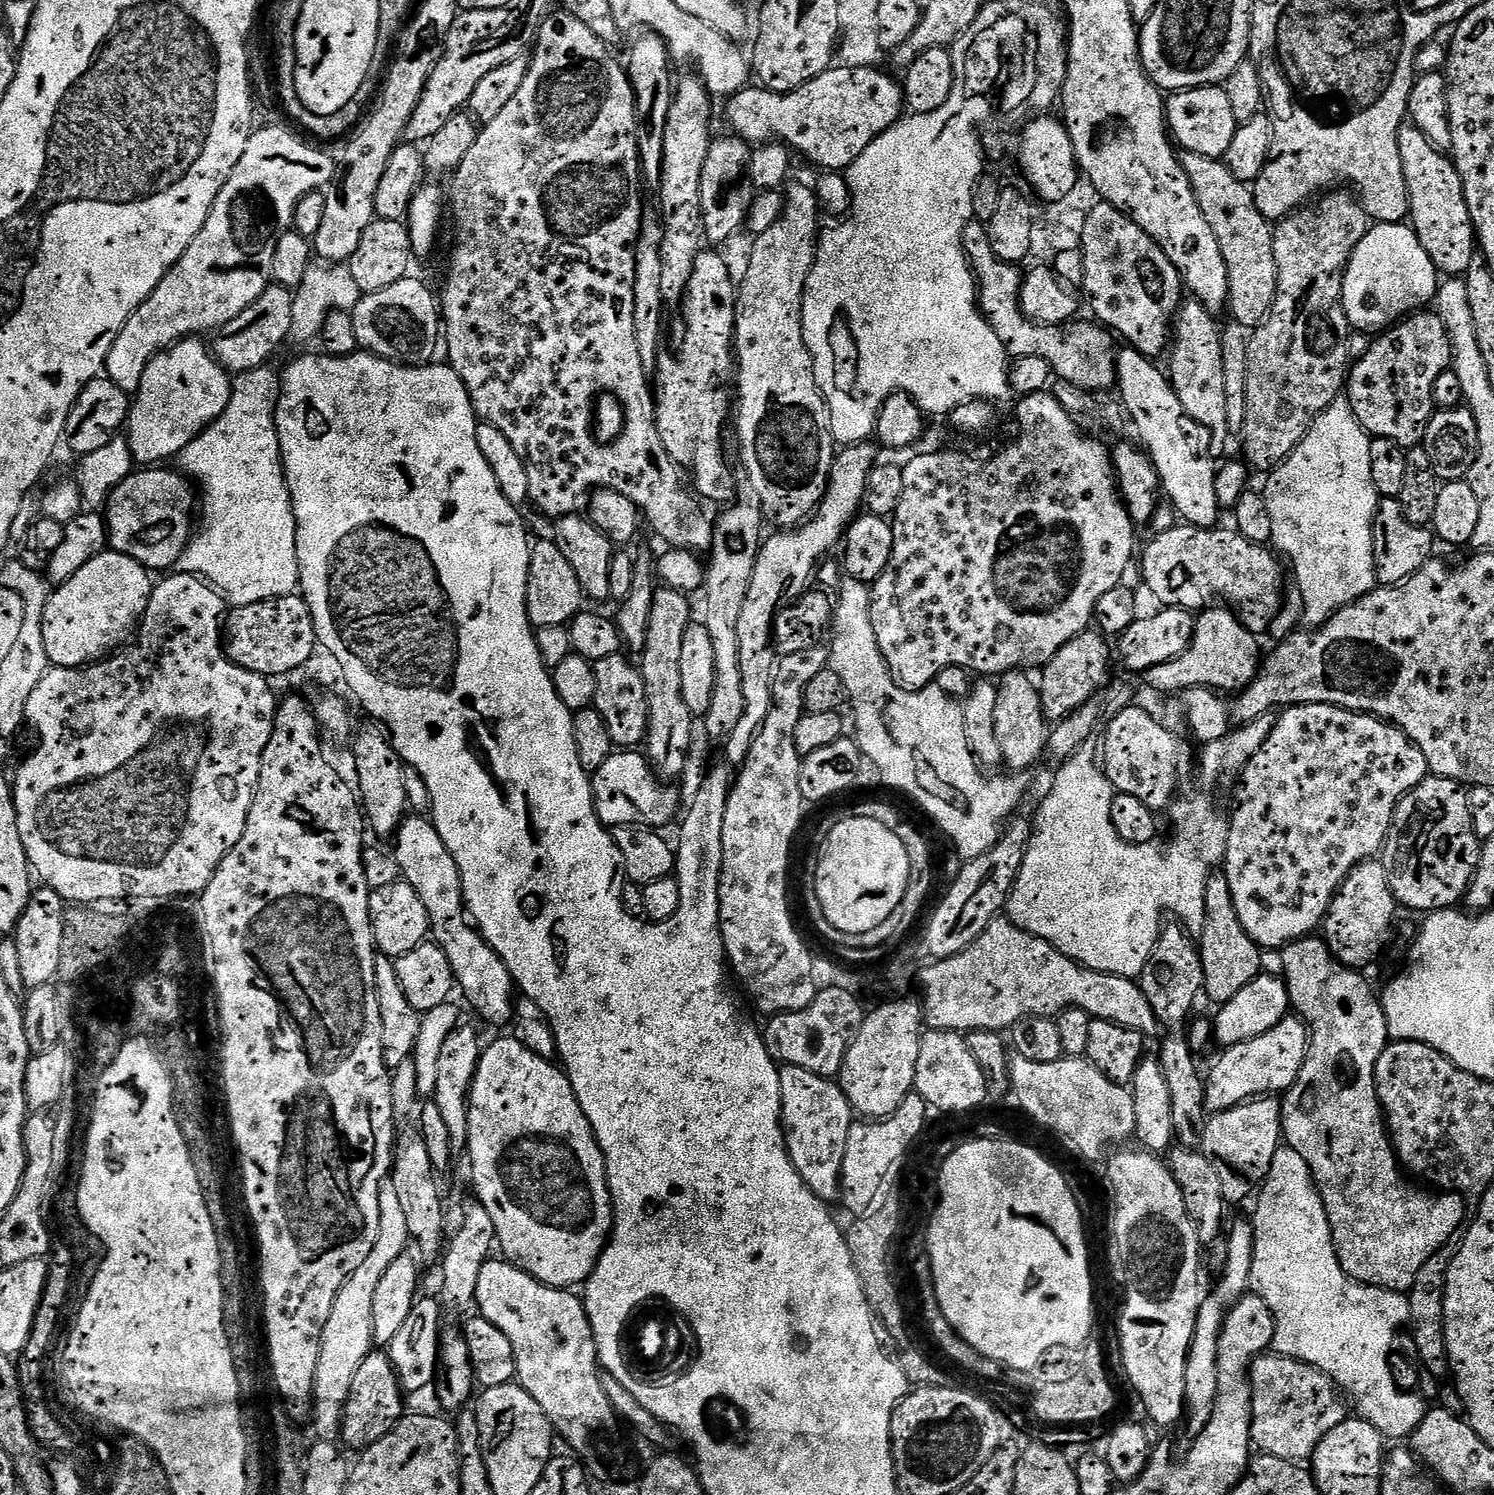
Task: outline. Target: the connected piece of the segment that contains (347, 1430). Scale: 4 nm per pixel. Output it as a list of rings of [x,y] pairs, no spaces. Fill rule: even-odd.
[[[384,1350],[369,1352],[362,1366],[358,1366],[358,1374],[354,1374],[354,1386],[350,1386],[348,1402],[338,1425],[341,1438],[357,1450],[369,1448],[400,1423],[406,1412],[404,1399],[406,1396],[400,1386],[400,1377],[392,1366],[391,1355]]]

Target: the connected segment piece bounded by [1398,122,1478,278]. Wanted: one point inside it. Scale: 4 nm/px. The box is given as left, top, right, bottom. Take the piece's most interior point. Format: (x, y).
(1437, 208)

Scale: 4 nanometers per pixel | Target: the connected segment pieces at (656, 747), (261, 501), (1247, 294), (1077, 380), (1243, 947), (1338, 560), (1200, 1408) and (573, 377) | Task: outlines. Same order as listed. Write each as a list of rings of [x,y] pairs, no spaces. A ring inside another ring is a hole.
[[[667,586],[657,587],[650,606],[650,626],[646,630],[646,646],[638,660],[638,667],[648,699],[648,738],[646,755],[649,764],[661,777],[680,776],[692,752],[692,724],[694,717],[682,702],[682,637],[693,623],[692,604],[683,591]]]
[[[263,366],[239,373],[232,380],[232,397],[226,406],[226,410],[213,424],[208,426],[206,431],[196,435],[181,450],[178,457],[178,463],[180,463],[178,465],[179,471],[195,481],[199,491],[202,493],[202,515],[199,517],[198,527],[193,531],[192,538],[189,540],[186,550],[180,555],[179,571],[189,572],[191,576],[198,576],[201,580],[207,580],[232,608],[246,607],[252,603],[278,599],[279,596],[291,596],[300,587],[300,571],[298,570],[298,558],[296,557],[296,519],[294,518],[294,506],[290,498],[288,483],[284,477],[284,459],[280,457],[280,443],[278,442],[278,434],[276,433],[276,403],[280,397],[282,380],[278,372],[275,372],[270,367]]]
[[[1181,151],[1179,157],[1180,164],[1192,183],[1194,196],[1198,198],[1198,206],[1202,206],[1202,214],[1206,217],[1206,222],[1210,222],[1210,230],[1214,230],[1214,238],[1218,238],[1218,246],[1222,246],[1222,258],[1226,258],[1226,274],[1230,278],[1227,309],[1231,317],[1243,328],[1255,330],[1272,309],[1278,286],[1278,266],[1274,262],[1272,241],[1273,225],[1258,210],[1255,191],[1245,181],[1239,180],[1223,159],[1215,160],[1206,158],[1206,154],[1186,151]]]
[[[968,223],[964,231],[964,250],[974,269],[980,314],[987,318],[994,334],[998,334],[998,342],[1002,342],[1009,357],[1037,356],[1047,360],[1061,381],[1072,383],[1090,393],[1103,394],[1107,388],[1117,387],[1118,344],[1109,329],[1096,322],[1072,322],[1064,327],[1059,324],[1039,324],[1031,320],[1020,308],[1021,269],[1000,260],[994,254],[992,241],[988,239],[988,229],[983,223]]]
[[[1220,870],[1213,871],[1206,882],[1206,922],[1198,938],[1198,947],[1204,975],[1203,995],[1209,996],[1214,1002],[1213,1005],[1219,1006],[1234,998],[1234,994],[1238,994],[1242,986],[1261,975],[1261,949],[1248,937],[1246,930],[1242,930],[1238,914],[1234,910],[1228,879]]]
[[[1341,398],[1313,422],[1299,446],[1267,473],[1268,485],[1263,485],[1262,491],[1266,506],[1270,506],[1270,523],[1274,526],[1272,544],[1288,555],[1296,571],[1294,584],[1302,594],[1305,625],[1325,624],[1345,604],[1353,604],[1377,587],[1372,523],[1381,497],[1370,478],[1371,445],[1367,430],[1358,422],[1347,399]]]
[[[1240,1220],[1227,1233],[1228,1257],[1224,1260],[1224,1273],[1212,1293],[1205,1295],[1200,1302],[1200,1313],[1196,1316],[1194,1338],[1188,1351],[1186,1362],[1186,1424],[1189,1433],[1195,1434],[1207,1426],[1214,1414],[1214,1402],[1218,1398],[1219,1384],[1219,1342],[1224,1329],[1224,1319],[1228,1311],[1239,1302],[1240,1297],[1249,1291],[1252,1283],[1252,1255],[1256,1245],[1256,1230],[1251,1223]]]
[[[563,10],[553,11],[541,24],[539,33],[534,41],[534,53],[531,55],[528,66],[528,73],[522,82],[522,86],[518,86],[518,94],[514,94],[514,98],[510,98],[510,103],[502,109],[502,114],[498,114],[498,118],[494,118],[494,122],[483,125],[477,131],[476,141],[474,146],[470,146],[470,150],[466,154],[466,158],[462,158],[462,162],[454,170],[452,180],[452,204],[450,200],[450,220],[456,223],[456,241],[452,244],[452,253],[448,256],[448,273],[444,276],[444,289],[438,292],[438,300],[442,305],[442,340],[448,344],[447,363],[456,371],[458,378],[462,378],[462,382],[466,386],[466,390],[470,394],[470,402],[472,409],[476,412],[477,417],[483,423],[493,424],[498,430],[502,430],[502,434],[506,434],[506,438],[510,438],[510,446],[514,446],[514,450],[518,450],[518,458],[522,458],[522,462],[526,462],[526,475],[530,477],[530,494],[529,501],[534,505],[537,504],[546,515],[551,518],[559,518],[562,516],[574,516],[581,510],[587,509],[589,497],[596,491],[597,488],[609,488],[610,490],[618,490],[618,494],[626,494],[626,498],[630,498],[630,502],[634,502],[634,506],[638,506],[641,510],[643,519],[668,543],[673,549],[684,548],[693,554],[707,553],[712,546],[712,525],[713,521],[708,520],[706,513],[700,509],[701,501],[694,495],[693,489],[686,483],[680,475],[681,469],[672,461],[670,454],[666,450],[666,446],[662,446],[662,434],[658,434],[658,426],[656,425],[656,397],[654,395],[653,385],[650,383],[650,373],[642,366],[642,354],[638,354],[638,341],[634,338],[634,282],[636,275],[634,268],[636,266],[636,243],[638,242],[638,234],[640,233],[640,223],[642,222],[642,214],[645,210],[645,205],[640,204],[640,184],[642,185],[642,173],[640,171],[640,151],[638,150],[638,134],[636,133],[636,99],[634,98],[634,90],[632,83],[628,77],[628,69],[623,63],[616,61],[616,56],[612,53],[613,49],[604,43],[602,38],[598,38],[598,34],[594,34],[594,30],[590,30],[590,26],[586,26],[586,22],[580,22],[574,14]],[[603,395],[610,395],[619,400],[621,406],[624,407],[624,431],[621,432],[618,439],[611,442],[601,442],[596,439],[594,431],[594,409],[596,401]]]

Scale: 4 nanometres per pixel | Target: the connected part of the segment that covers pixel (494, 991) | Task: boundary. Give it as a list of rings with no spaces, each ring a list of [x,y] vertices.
[[[409,815],[394,837],[394,855],[400,863],[401,877],[422,898],[426,906],[430,936],[450,958],[459,991],[464,991],[472,1008],[492,1024],[504,1024],[514,1016],[514,981],[506,962],[484,940],[479,931],[466,919],[462,878],[454,854],[442,842],[431,819]]]

